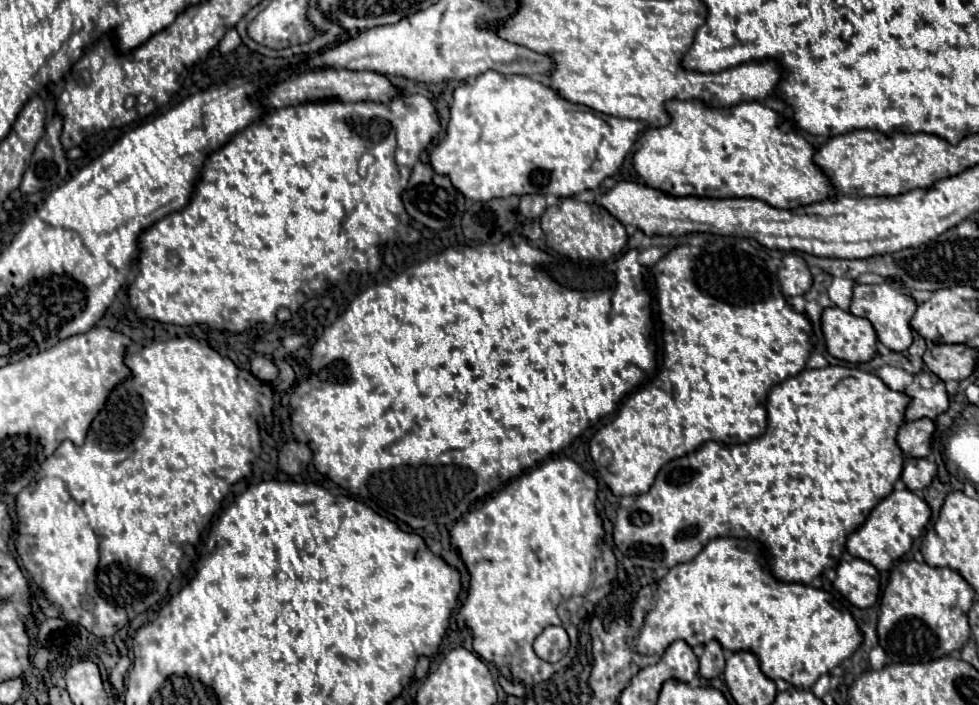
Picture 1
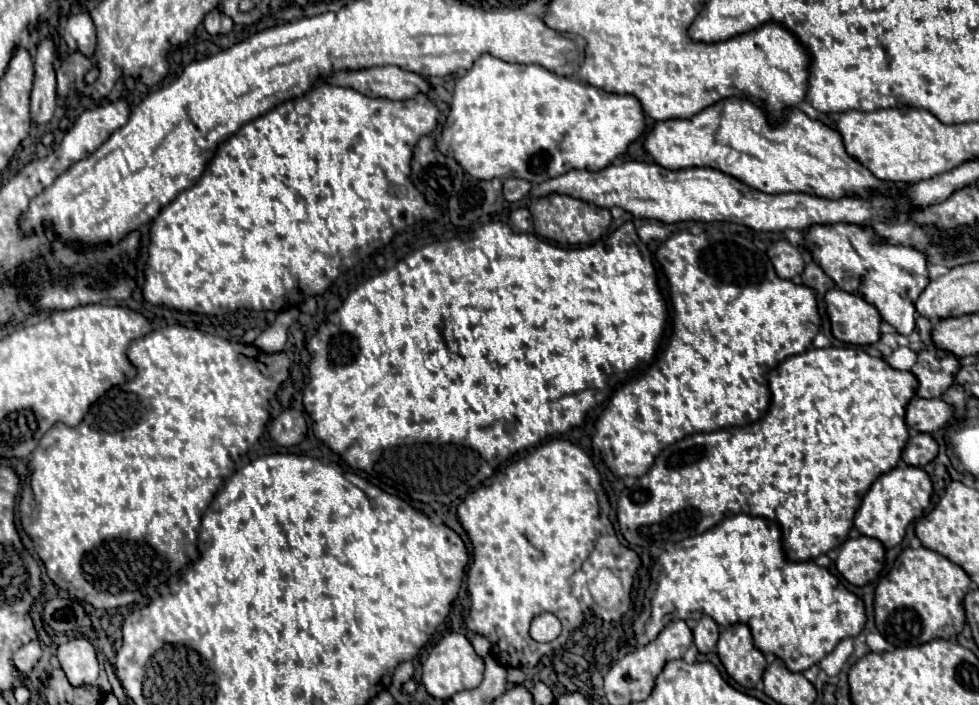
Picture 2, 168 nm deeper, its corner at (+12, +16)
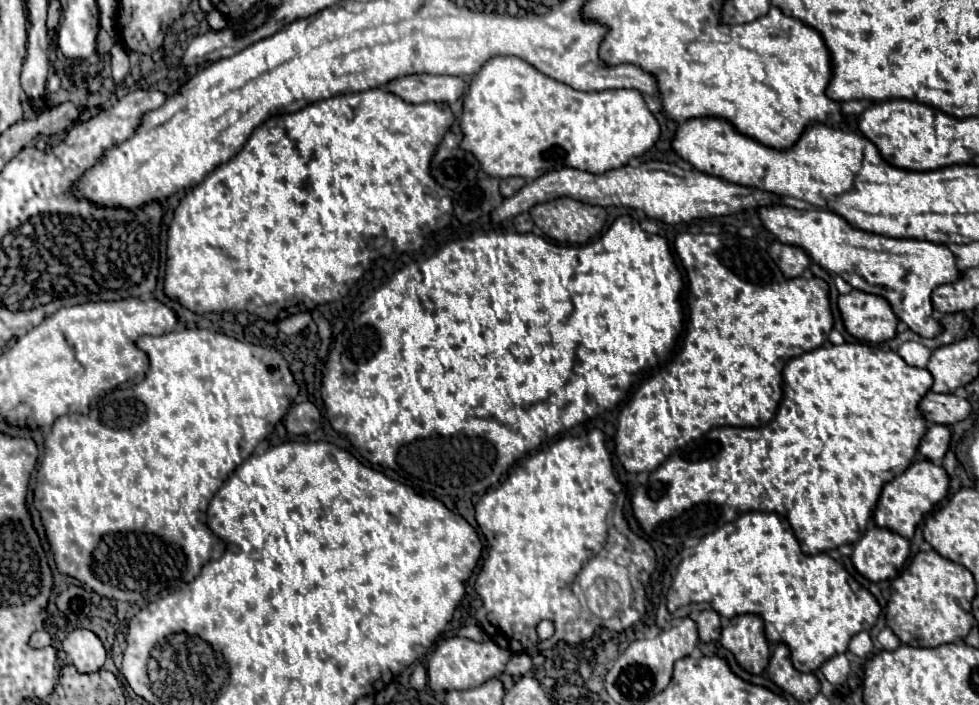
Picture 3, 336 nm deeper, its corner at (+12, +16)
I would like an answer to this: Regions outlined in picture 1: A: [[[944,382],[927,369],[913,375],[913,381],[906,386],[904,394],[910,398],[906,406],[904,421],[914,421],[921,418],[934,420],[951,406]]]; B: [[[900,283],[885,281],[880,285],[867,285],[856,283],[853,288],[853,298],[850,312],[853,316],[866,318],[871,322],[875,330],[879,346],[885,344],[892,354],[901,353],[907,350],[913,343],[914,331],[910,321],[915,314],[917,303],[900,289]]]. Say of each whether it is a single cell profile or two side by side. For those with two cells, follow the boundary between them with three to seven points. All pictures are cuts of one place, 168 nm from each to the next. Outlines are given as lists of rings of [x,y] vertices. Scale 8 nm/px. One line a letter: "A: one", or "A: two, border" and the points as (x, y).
A: one
B: one

